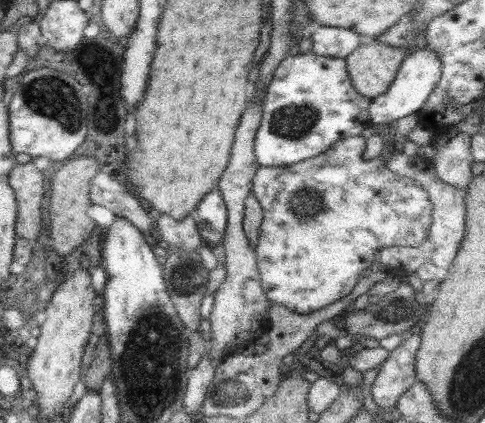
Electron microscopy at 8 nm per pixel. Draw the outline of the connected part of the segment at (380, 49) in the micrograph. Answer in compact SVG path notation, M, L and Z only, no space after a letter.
M374 40L362 43L345 57L351 84L364 96L372 99L382 95L394 81L406 57L405 48L394 47Z

